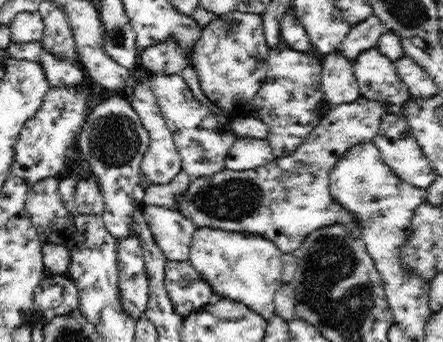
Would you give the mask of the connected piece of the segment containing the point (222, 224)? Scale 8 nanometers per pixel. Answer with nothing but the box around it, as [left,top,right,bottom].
[175,96,386,255]

